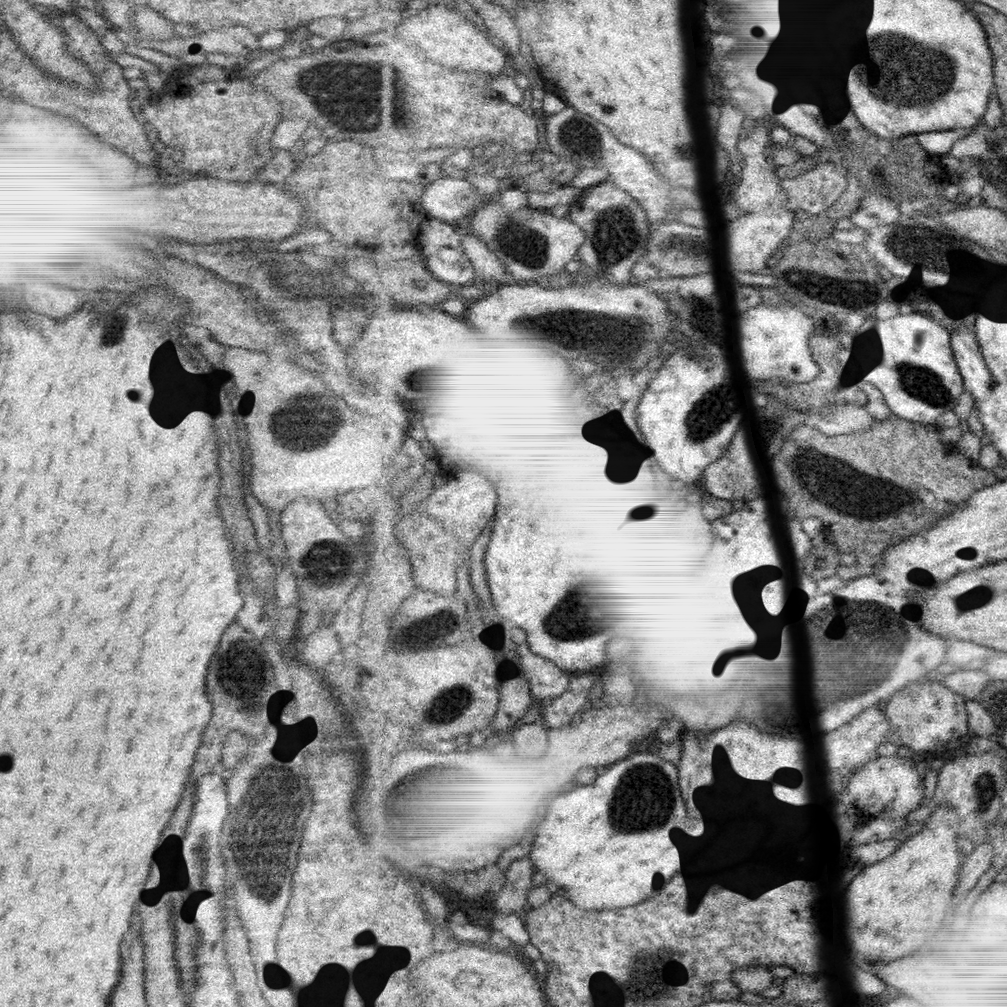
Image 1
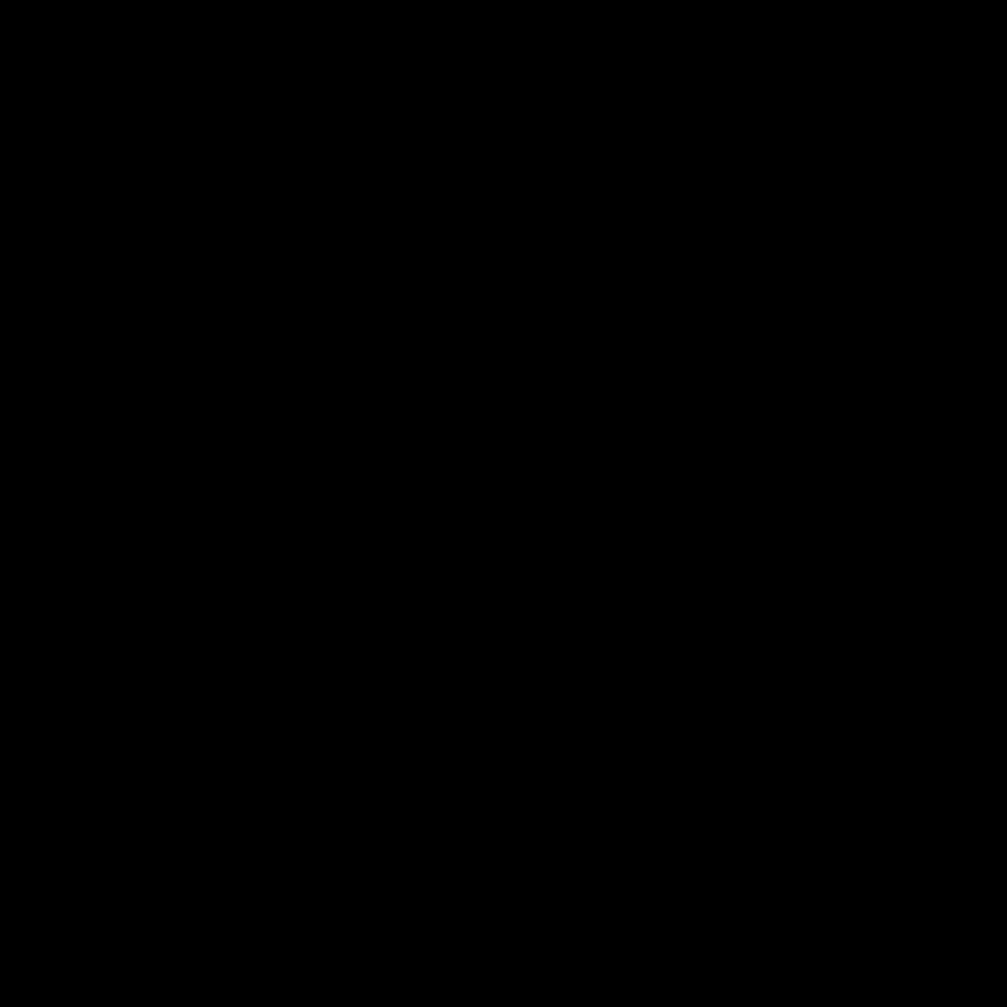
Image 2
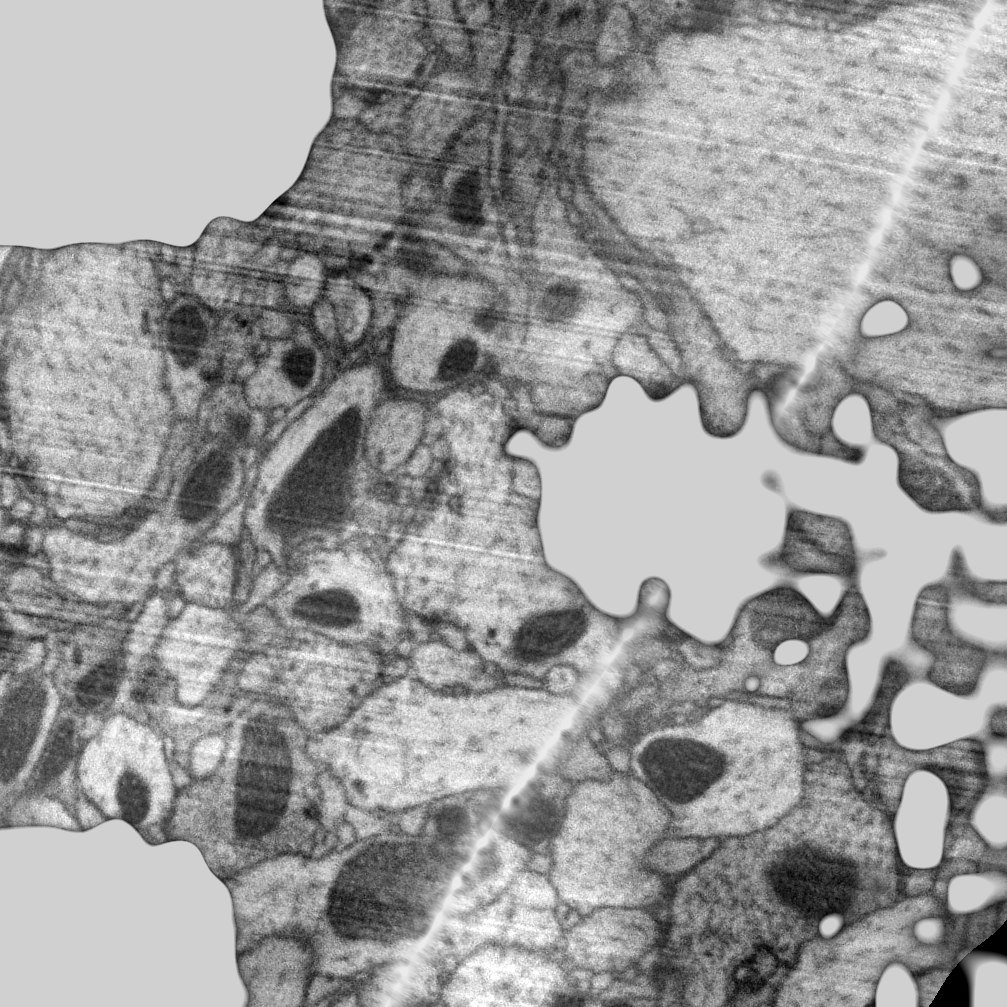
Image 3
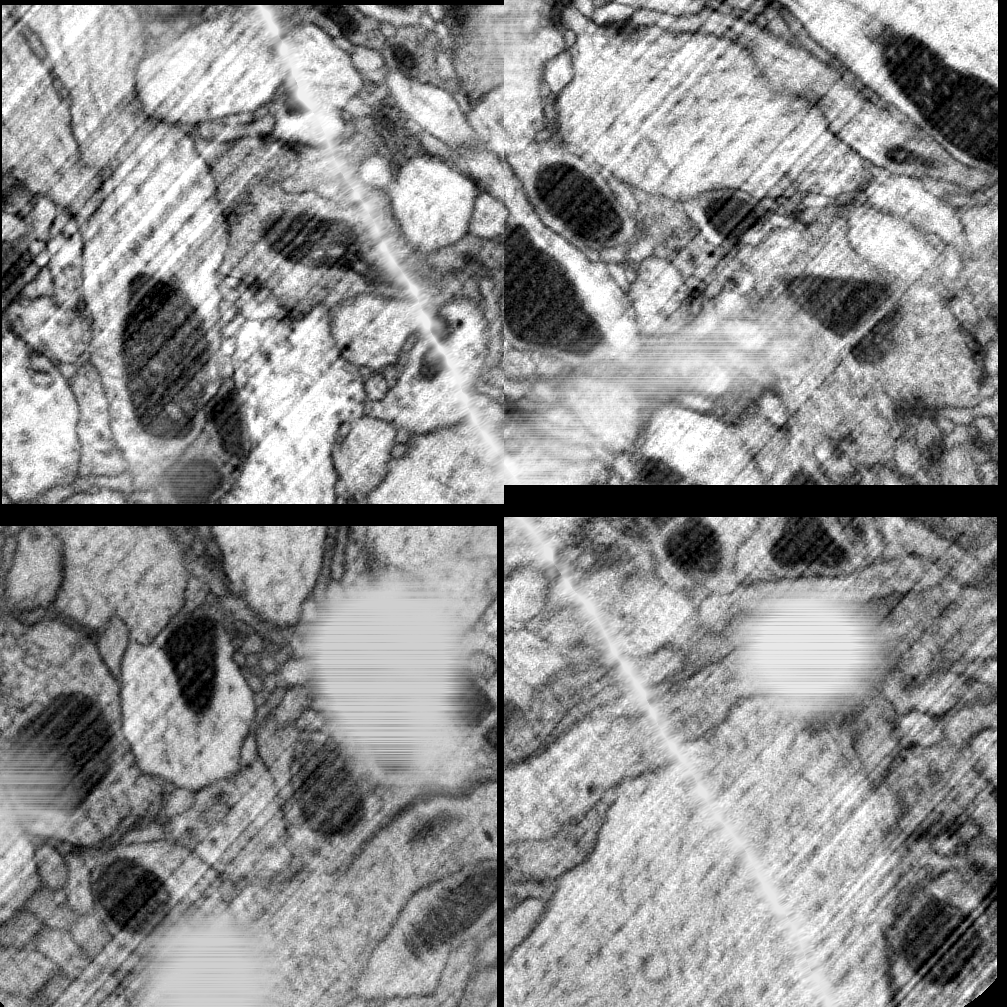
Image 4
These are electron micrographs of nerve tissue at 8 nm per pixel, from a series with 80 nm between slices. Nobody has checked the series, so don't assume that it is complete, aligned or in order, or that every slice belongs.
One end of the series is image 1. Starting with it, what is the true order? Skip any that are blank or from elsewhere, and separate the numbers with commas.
1, 3, 4

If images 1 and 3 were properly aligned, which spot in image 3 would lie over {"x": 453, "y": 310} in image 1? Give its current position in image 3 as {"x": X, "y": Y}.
{"x": 385, "y": 346}

